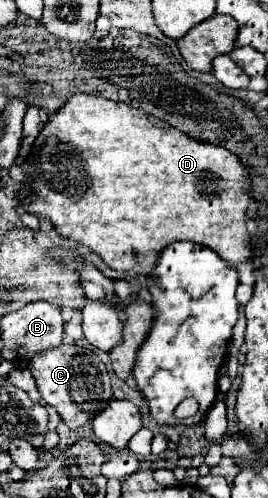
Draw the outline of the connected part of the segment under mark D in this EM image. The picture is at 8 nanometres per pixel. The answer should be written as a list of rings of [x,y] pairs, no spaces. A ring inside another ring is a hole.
[[[73,94],[51,118],[49,122],[43,124],[39,136],[35,138],[33,146],[31,146],[31,154],[25,158],[25,162],[21,164],[21,170],[27,176],[27,186],[31,190],[31,204],[27,206],[29,214],[35,214],[37,218],[47,218],[49,222],[53,222],[55,230],[81,244],[87,246],[91,252],[99,254],[105,264],[113,270],[119,272],[133,272],[133,274],[149,274],[155,266],[157,254],[169,244],[169,242],[177,242],[177,240],[189,240],[189,242],[197,242],[203,246],[209,246],[211,250],[215,250],[219,254],[219,258],[227,260],[229,266],[235,266],[239,262],[247,262],[251,258],[251,250],[247,248],[249,244],[249,232],[245,226],[247,220],[247,204],[251,200],[249,196],[249,180],[247,180],[247,170],[243,168],[243,164],[239,162],[239,158],[235,154],[231,154],[227,148],[219,146],[219,144],[211,144],[211,142],[201,142],[191,138],[189,134],[173,128],[171,124],[149,116],[125,102],[115,102],[115,100],[107,100],[103,96],[93,96],[93,94]]]

